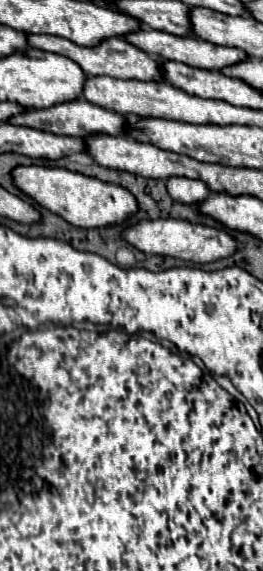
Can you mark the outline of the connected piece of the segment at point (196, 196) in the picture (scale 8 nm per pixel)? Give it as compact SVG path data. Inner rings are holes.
M171 177L171 179L167 179L165 183L167 183L169 195L171 195L175 201L179 201L179 203L195 205L195 203L207 199L207 195L209 195L209 187L207 187L207 183L203 183L201 179Z

